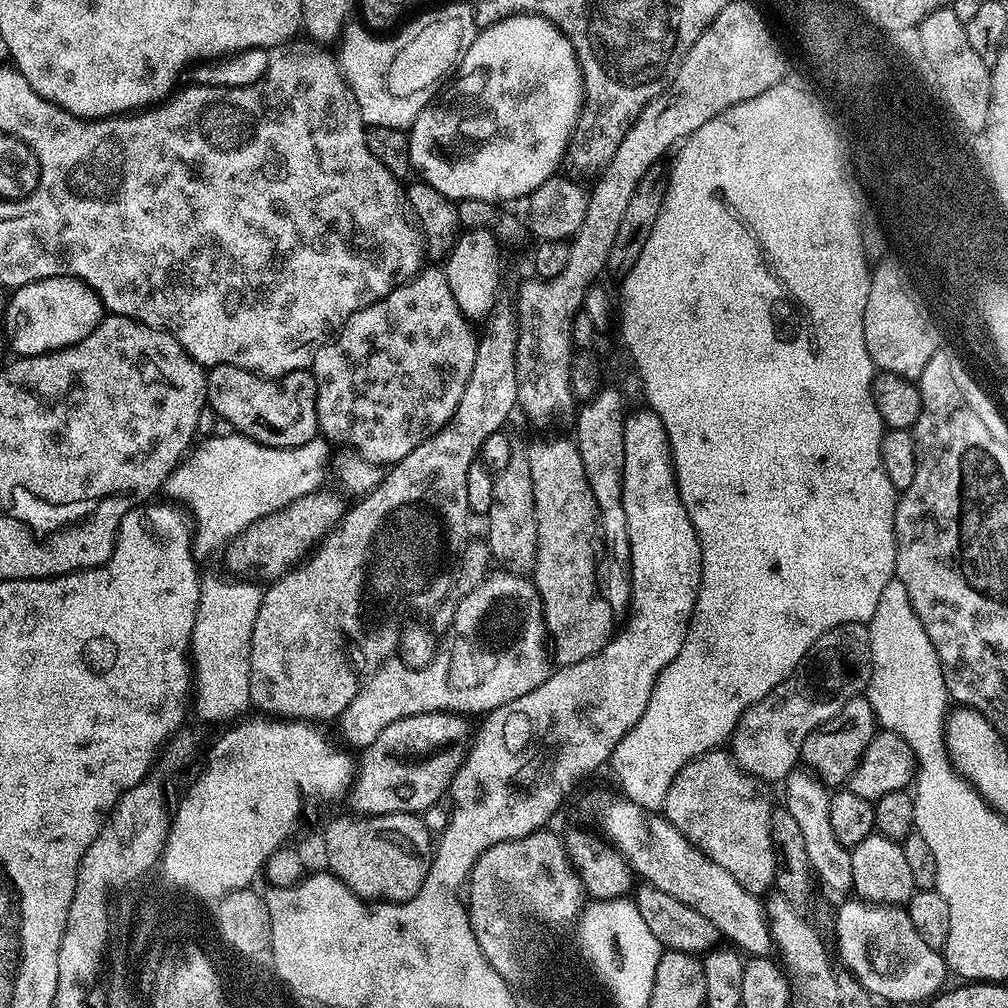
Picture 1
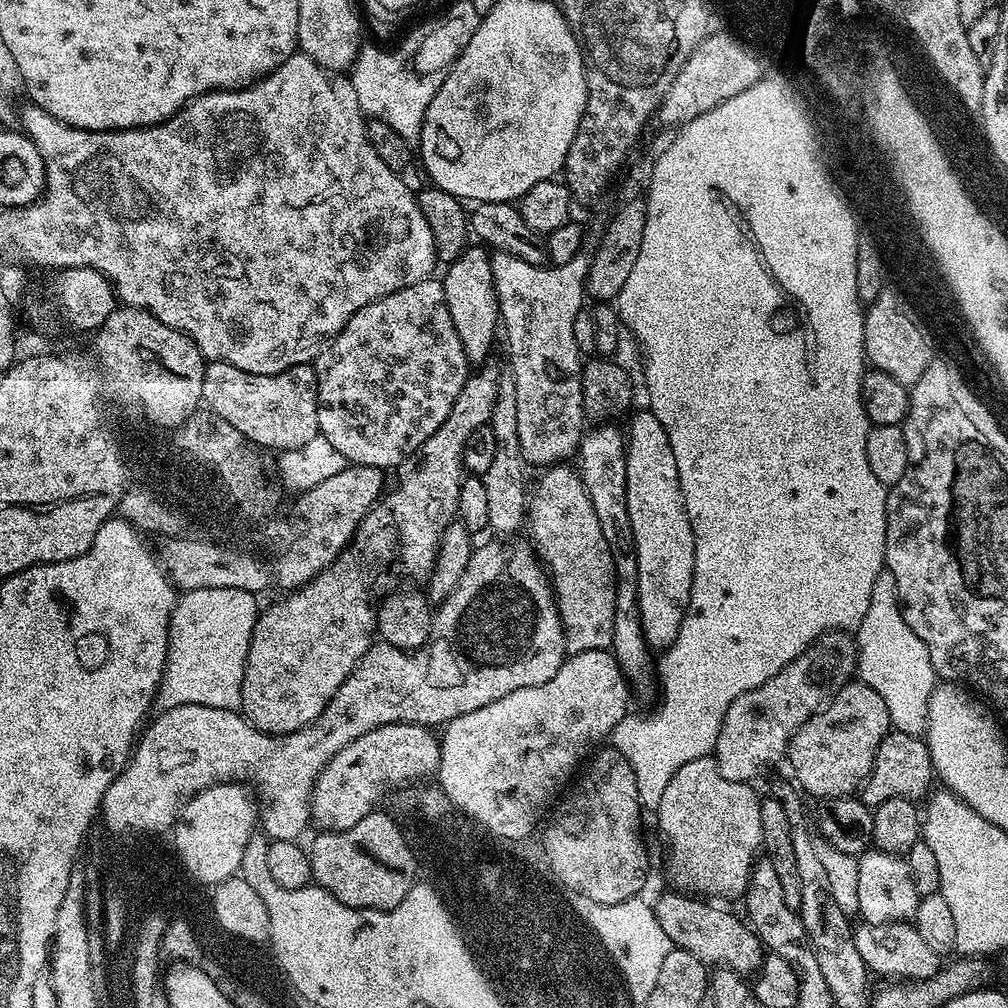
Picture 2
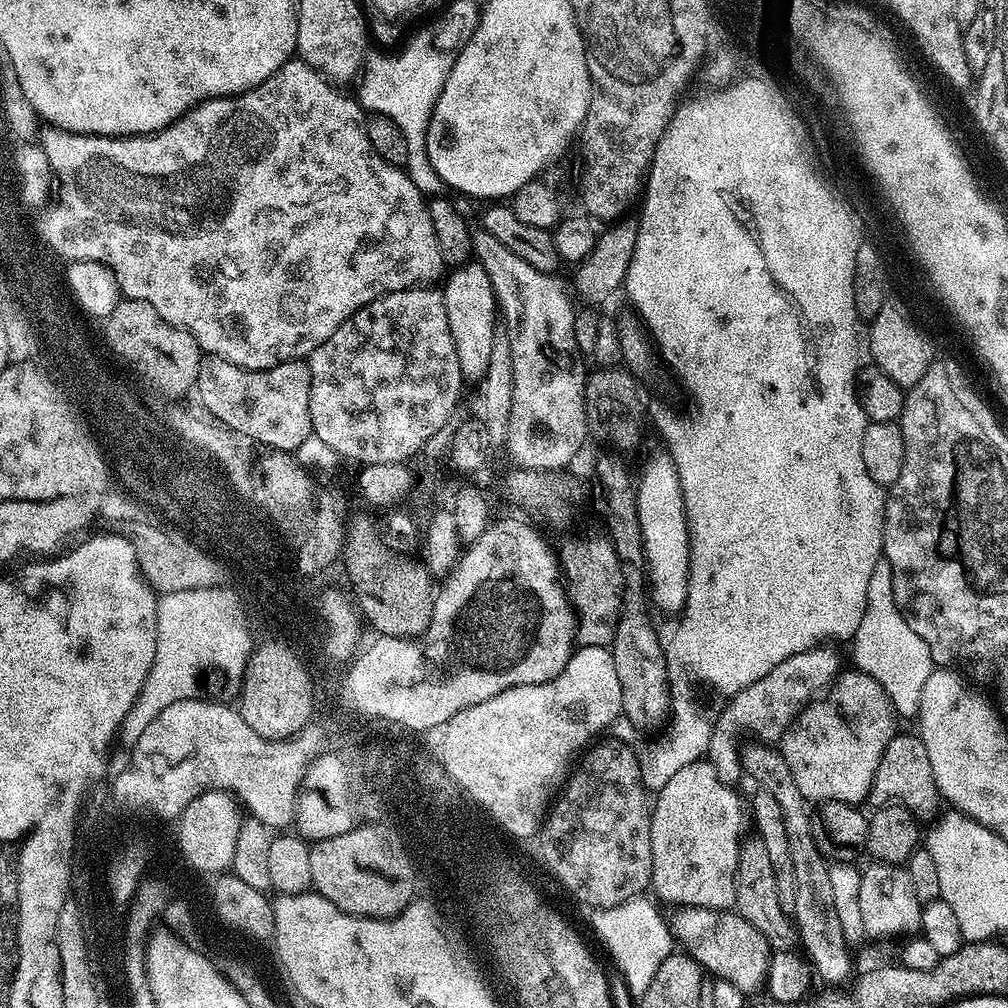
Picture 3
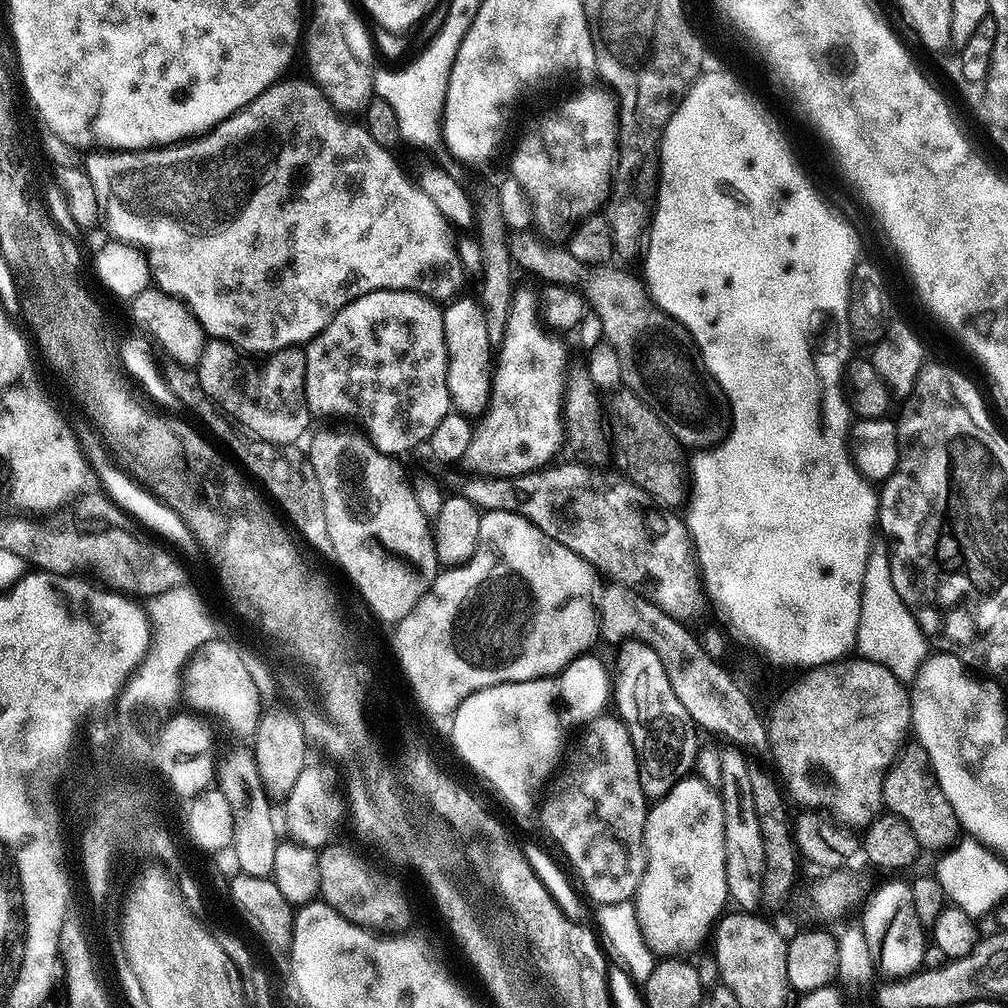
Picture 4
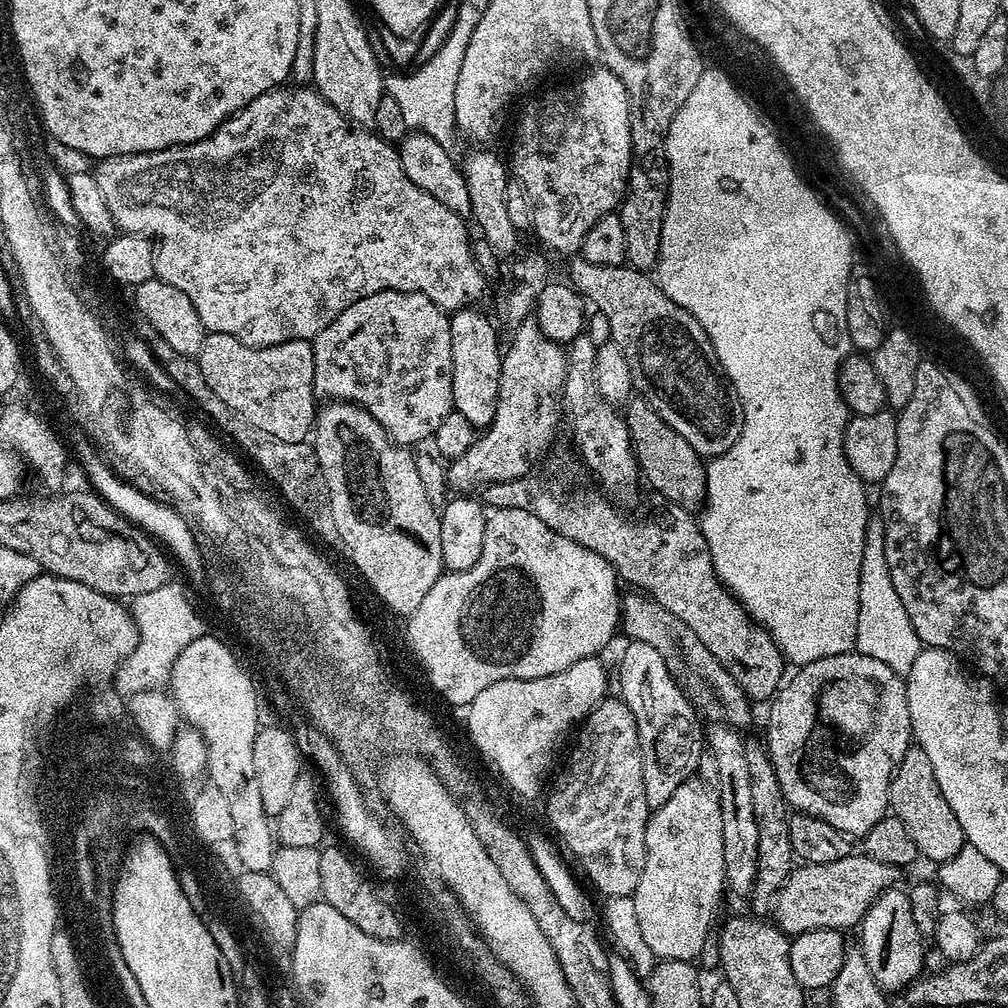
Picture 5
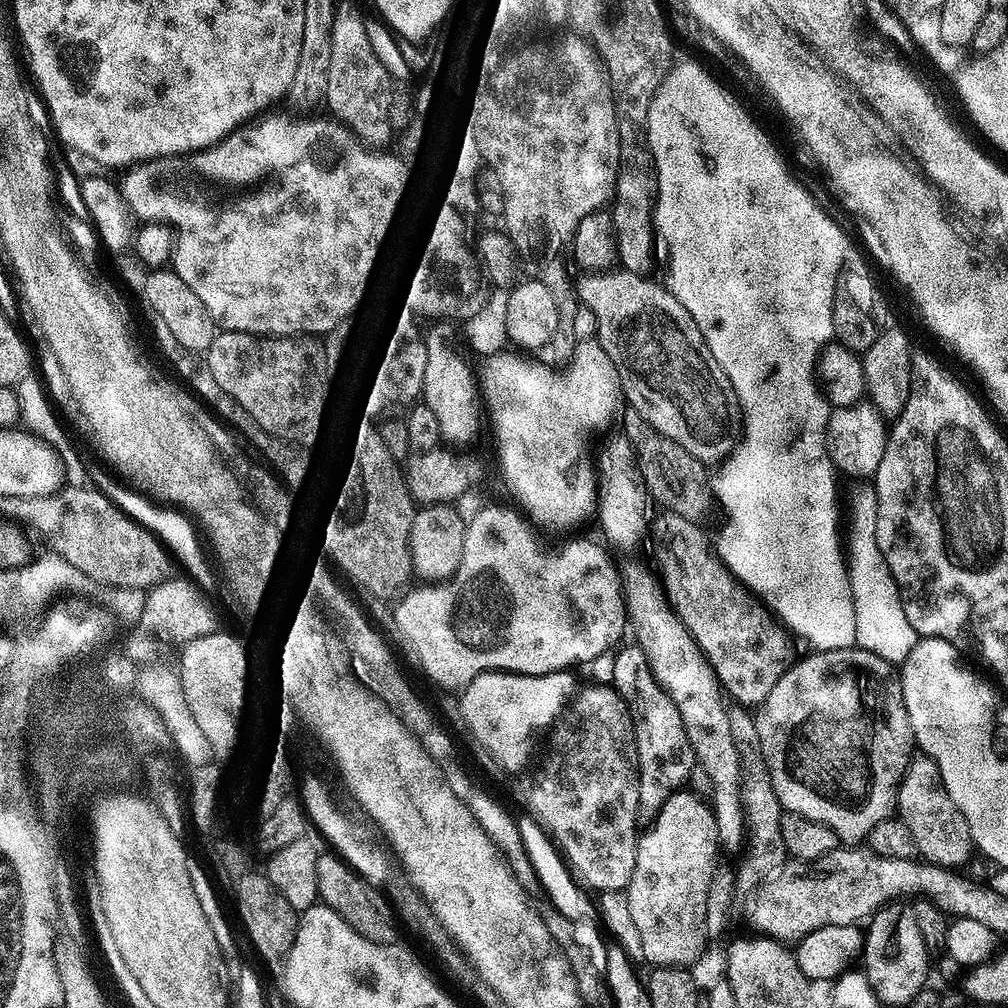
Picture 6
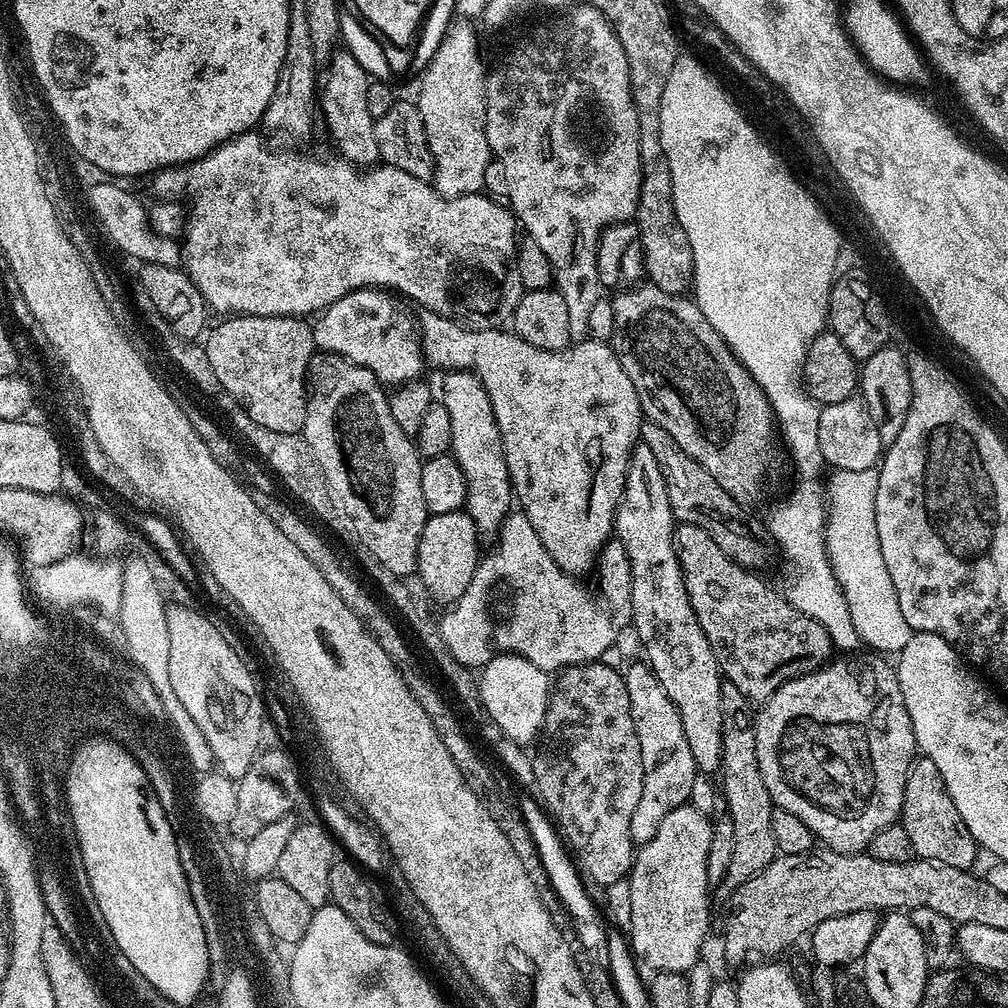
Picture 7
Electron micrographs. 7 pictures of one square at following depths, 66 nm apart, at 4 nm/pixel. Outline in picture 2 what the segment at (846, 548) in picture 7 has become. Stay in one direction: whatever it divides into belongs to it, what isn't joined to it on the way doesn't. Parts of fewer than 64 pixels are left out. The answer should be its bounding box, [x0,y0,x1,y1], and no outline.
[854,570,938,736]

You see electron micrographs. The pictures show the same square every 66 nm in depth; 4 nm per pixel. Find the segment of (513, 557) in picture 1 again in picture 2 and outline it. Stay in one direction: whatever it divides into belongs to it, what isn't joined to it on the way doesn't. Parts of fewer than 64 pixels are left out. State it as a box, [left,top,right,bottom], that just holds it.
[482,374,526,534]

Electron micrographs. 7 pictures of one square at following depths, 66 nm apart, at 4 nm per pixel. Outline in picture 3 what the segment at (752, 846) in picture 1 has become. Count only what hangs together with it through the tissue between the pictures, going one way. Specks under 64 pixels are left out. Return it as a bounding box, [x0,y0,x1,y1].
[651,758,742,910]

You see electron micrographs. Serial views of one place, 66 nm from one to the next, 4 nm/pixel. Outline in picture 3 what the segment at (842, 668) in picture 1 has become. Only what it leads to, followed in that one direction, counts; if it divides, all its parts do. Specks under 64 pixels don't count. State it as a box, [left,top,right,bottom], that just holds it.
[706,646,840,786]

